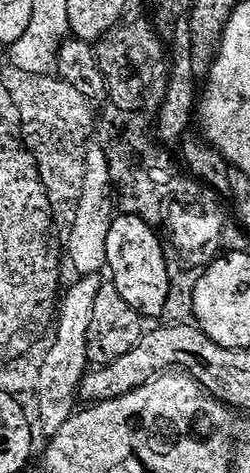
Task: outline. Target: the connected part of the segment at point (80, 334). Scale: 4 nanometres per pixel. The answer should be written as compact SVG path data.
M92 272L92 278L86 273L79 275L75 284L70 285L63 291L56 308L56 319L54 322L54 331L56 334L52 340L50 348L45 352L42 360L37 365L39 372L37 386L37 411L36 420L40 422L40 428L45 433L45 437L51 437L57 432L58 428L66 422L68 417L73 414L76 404L73 399L77 397L78 384L82 376L87 371L89 360L87 358L87 343L85 341L88 334L88 325L92 320L93 303L96 302L96 293L104 283L103 277L99 272Z

